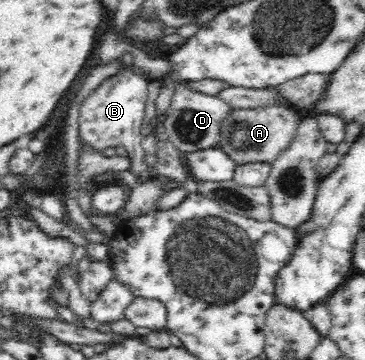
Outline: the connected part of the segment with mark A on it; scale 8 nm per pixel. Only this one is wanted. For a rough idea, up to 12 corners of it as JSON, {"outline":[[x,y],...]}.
{"outline":[[289,106],[236,109],[226,145],[242,165],[271,163],[301,121]]}

